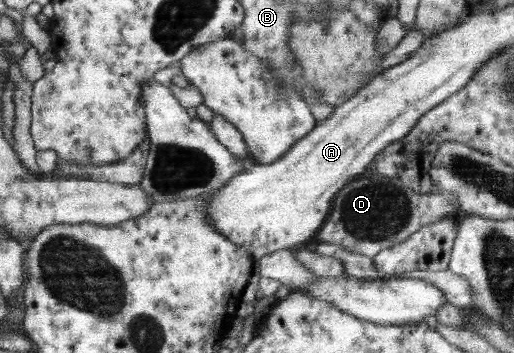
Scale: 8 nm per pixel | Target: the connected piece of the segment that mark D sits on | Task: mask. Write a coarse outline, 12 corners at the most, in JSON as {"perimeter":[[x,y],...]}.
{"perimeter":[[371,174],[340,190],[317,241],[375,258],[458,215],[421,196]]}

